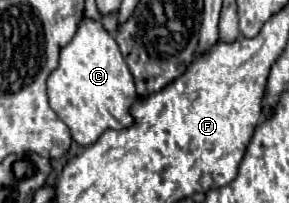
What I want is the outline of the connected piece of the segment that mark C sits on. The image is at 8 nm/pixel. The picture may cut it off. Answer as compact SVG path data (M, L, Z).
M82 18L74 38L60 50L58 68L48 76L48 98L52 110L70 128L80 146L94 144L108 128L126 128L132 124L130 106L138 98L134 78L118 50L116 40L98 20Z

